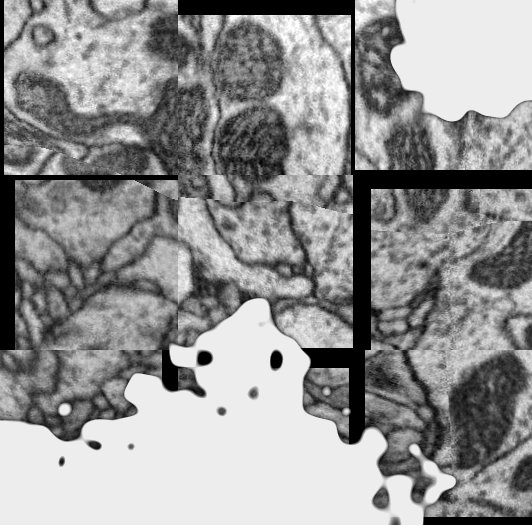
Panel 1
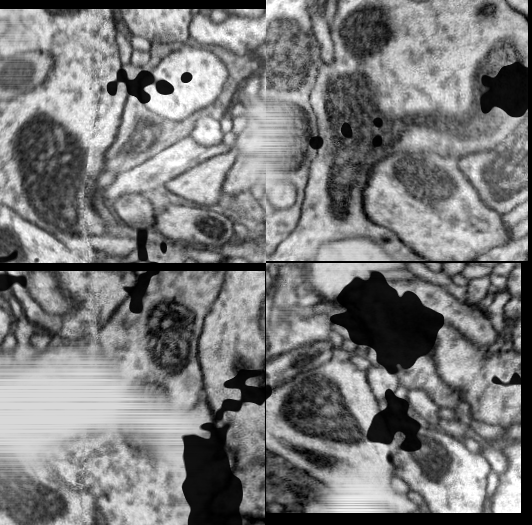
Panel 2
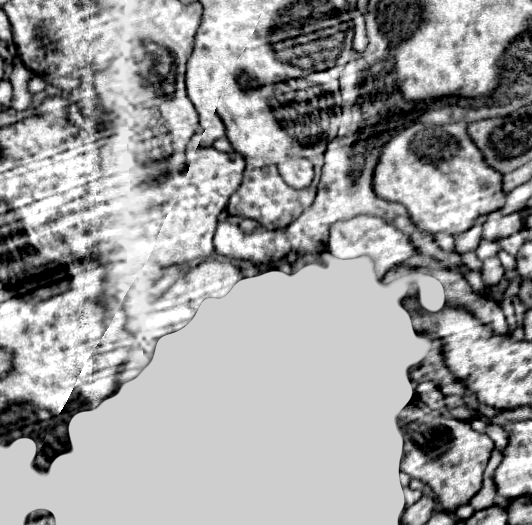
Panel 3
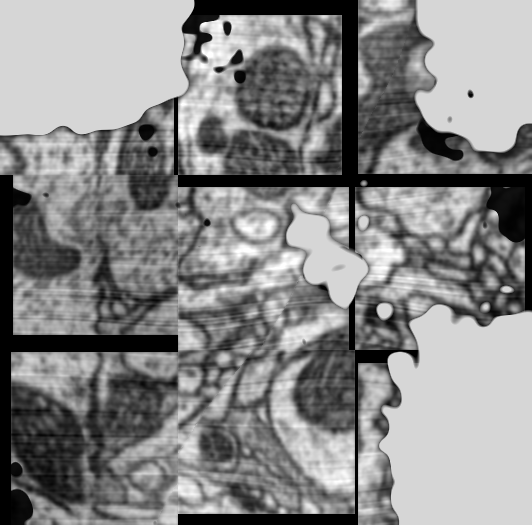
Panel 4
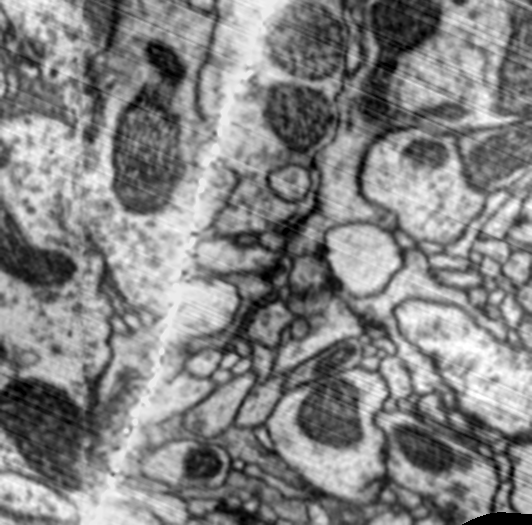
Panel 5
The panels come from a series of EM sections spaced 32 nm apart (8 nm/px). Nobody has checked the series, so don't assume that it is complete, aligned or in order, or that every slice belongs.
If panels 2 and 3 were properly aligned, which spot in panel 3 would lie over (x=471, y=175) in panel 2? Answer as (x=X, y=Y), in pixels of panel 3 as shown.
(x=479, y=137)

